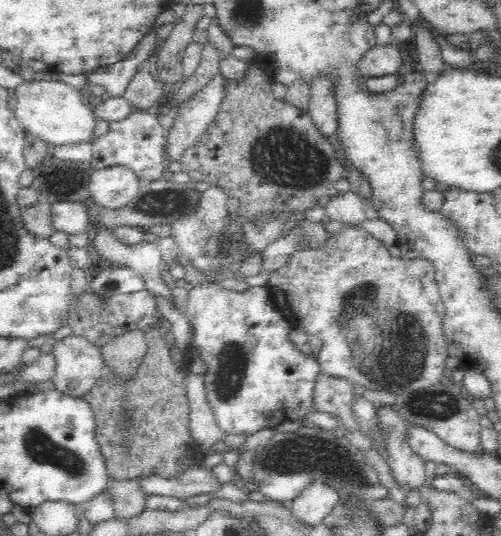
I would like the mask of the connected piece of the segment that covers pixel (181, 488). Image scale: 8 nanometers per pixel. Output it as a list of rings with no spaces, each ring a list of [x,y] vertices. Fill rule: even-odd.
[[[202,464],[191,466],[184,474],[169,479],[151,476],[141,479],[140,484],[144,492],[149,495],[169,496],[179,500],[193,500],[195,496],[215,493],[220,490],[219,482],[213,473]]]

